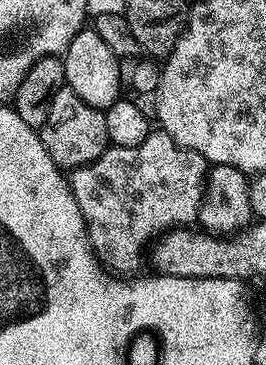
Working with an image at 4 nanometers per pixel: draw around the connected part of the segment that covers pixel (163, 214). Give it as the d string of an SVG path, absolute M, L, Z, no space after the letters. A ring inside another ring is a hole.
M161 128L135 146L107 145L95 162L68 174L90 248L102 260L138 258L157 234L197 223L207 179L206 158L176 144Z

